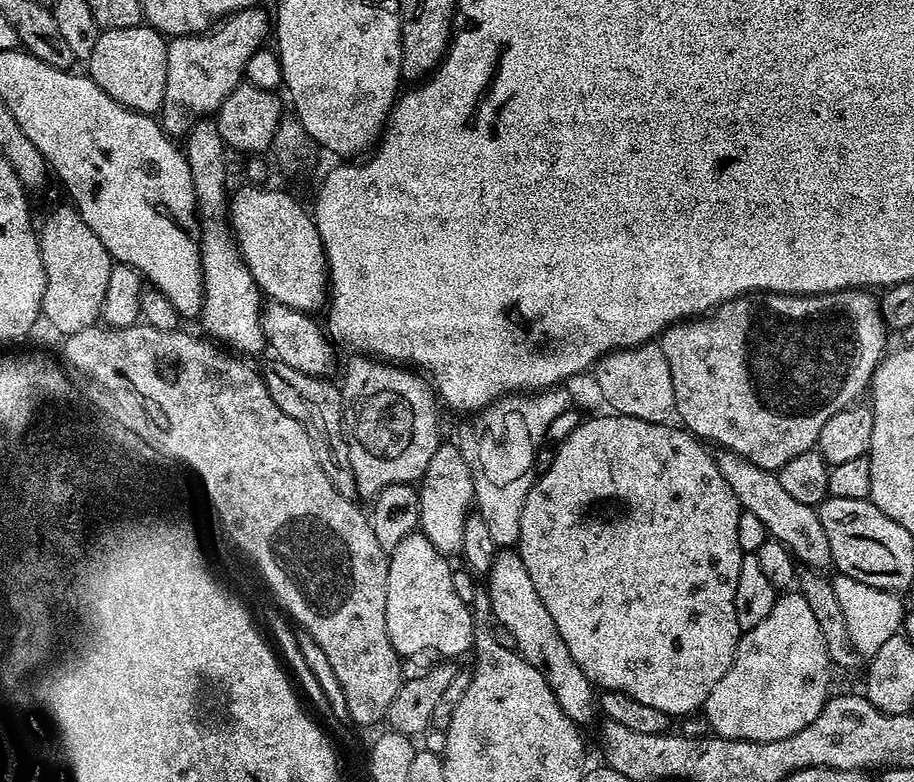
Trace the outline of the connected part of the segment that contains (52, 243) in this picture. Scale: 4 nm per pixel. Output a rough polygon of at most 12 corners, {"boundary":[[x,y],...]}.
{"boundary":[[71,203],[39,221],[43,319],[101,319],[112,255]]}

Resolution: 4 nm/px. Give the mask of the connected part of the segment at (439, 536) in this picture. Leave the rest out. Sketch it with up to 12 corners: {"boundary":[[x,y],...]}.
{"boundary":[[442,442],[417,496],[421,533],[461,549],[475,501],[457,443]]}

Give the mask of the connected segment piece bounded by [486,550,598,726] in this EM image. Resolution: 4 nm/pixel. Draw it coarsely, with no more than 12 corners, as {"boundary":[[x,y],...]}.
{"boundary":[[497,551],[486,583],[497,622],[565,714],[598,712],[519,551]]}

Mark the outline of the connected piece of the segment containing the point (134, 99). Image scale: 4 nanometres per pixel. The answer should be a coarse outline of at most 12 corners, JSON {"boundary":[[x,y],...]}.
{"boundary":[[106,28],[86,72],[135,112],[164,107],[168,40]]}

